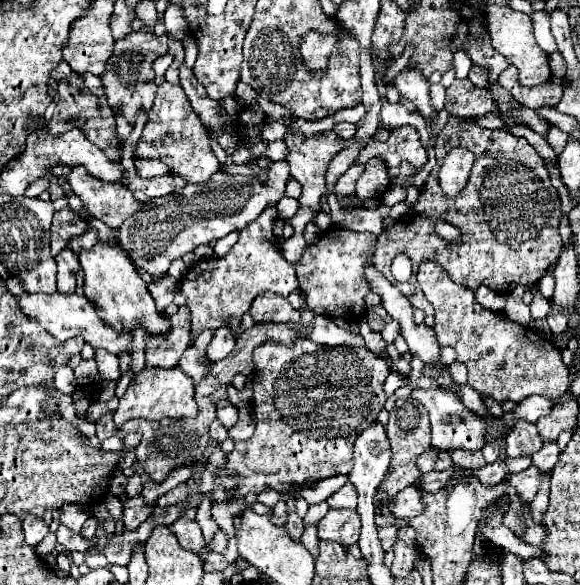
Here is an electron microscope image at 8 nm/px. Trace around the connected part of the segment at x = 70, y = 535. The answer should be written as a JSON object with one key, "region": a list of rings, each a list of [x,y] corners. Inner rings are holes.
{"region":[[[59,525],[59,529],[57,529],[57,543],[65,545],[65,547],[71,549],[71,551],[81,551],[81,553],[85,553],[87,549],[97,547],[93,541],[83,539],[81,535],[77,535],[77,533],[73,533],[71,529],[67,529],[65,525]]]}

